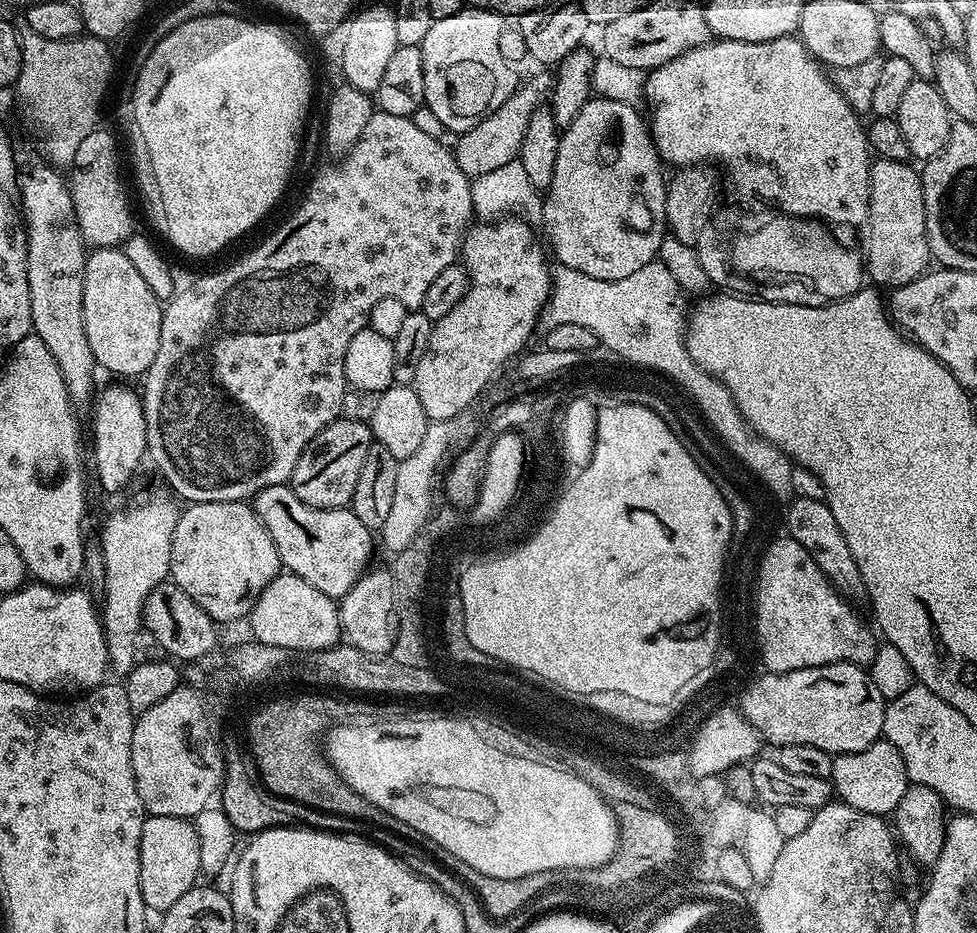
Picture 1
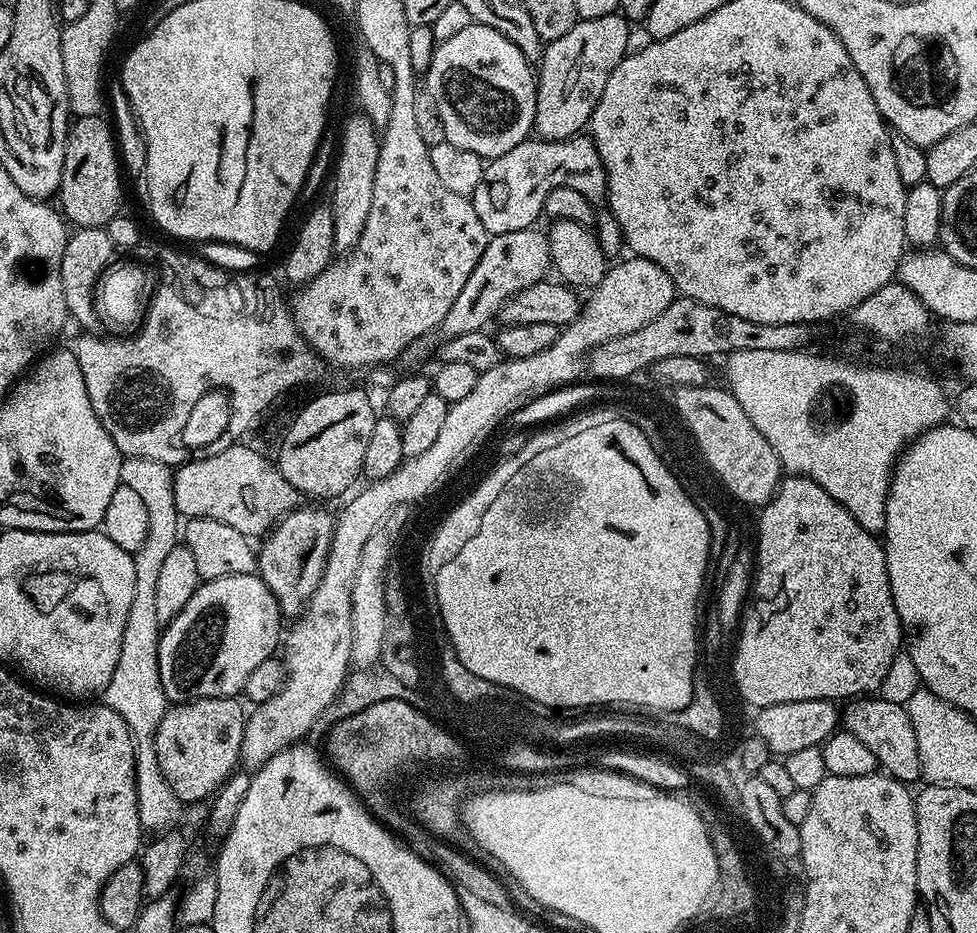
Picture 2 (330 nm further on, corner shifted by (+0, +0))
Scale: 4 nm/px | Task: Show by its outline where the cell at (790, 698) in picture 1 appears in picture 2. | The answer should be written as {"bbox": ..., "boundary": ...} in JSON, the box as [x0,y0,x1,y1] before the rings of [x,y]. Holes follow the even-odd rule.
{"bbox":[842,694,921,786],"boundary":[[[876,694],[856,698],[843,705],[842,724],[846,731],[854,734],[854,738],[859,738],[868,749],[874,750],[877,765],[887,775],[909,786],[921,779],[918,738],[914,738],[914,726],[905,705],[884,701]]]}

